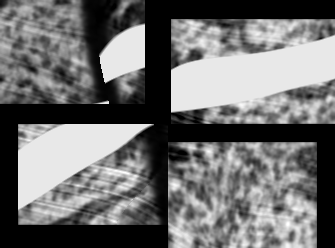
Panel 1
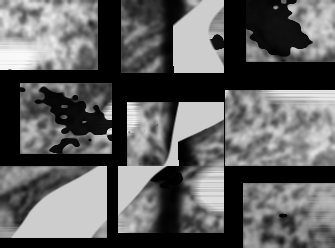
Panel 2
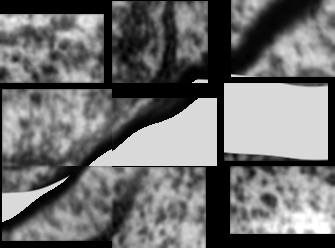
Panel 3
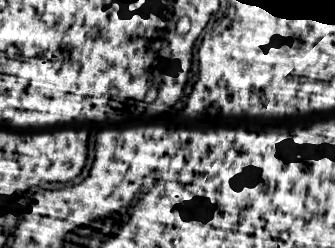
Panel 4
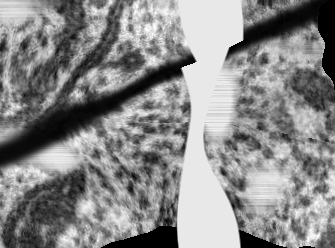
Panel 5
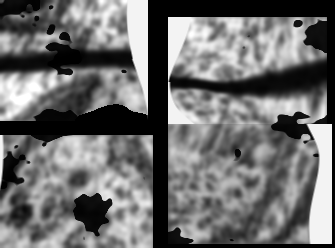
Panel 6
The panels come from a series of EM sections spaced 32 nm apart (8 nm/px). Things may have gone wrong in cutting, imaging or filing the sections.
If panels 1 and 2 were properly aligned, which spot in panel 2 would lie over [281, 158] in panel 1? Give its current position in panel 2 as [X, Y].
[295, 160]

